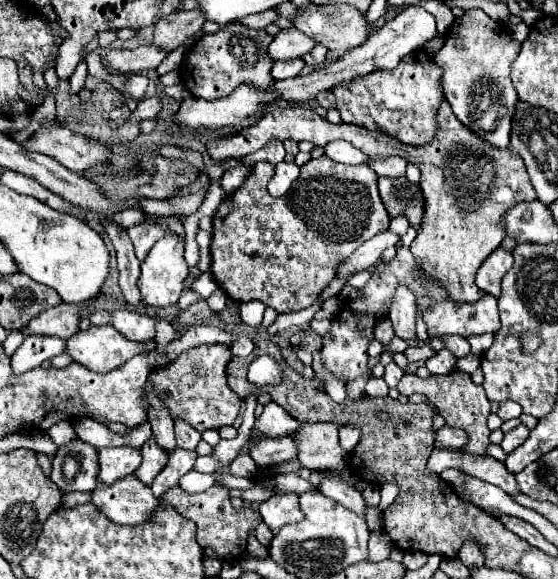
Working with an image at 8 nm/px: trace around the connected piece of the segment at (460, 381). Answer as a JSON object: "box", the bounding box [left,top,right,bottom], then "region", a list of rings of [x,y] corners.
{"box":[398,368,490,456],"region":[[[454,368],[452,372],[444,376],[430,376],[430,378],[402,378],[398,384],[398,392],[412,396],[412,394],[424,394],[428,402],[436,406],[440,416],[446,420],[446,426],[462,428],[468,434],[468,444],[460,448],[462,454],[474,454],[474,456],[488,456],[486,448],[490,446],[490,430],[486,426],[488,414],[490,414],[490,402],[484,394],[482,386],[472,384],[470,374]]]}

